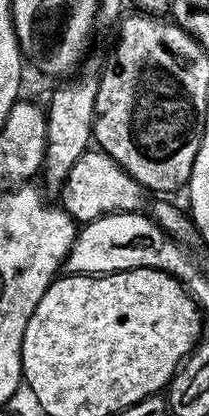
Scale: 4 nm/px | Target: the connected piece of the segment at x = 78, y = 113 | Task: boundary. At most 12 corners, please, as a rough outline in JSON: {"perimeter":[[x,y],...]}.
{"perimeter":[[100,76],[65,79],[46,104],[43,187],[56,194],[94,140]]}

